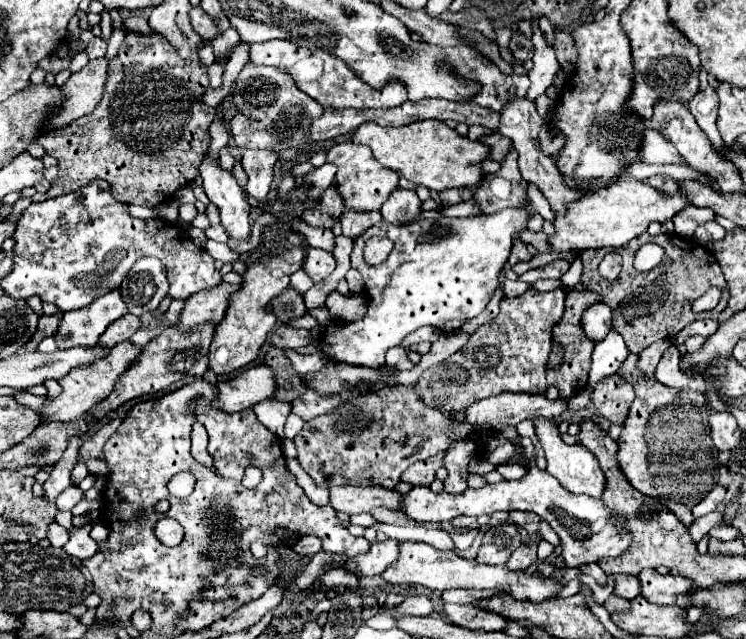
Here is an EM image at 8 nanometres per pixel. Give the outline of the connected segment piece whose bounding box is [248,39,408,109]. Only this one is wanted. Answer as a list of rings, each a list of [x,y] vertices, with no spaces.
[[[266,41],[266,43],[252,43],[248,49],[248,61],[252,65],[270,65],[278,67],[284,73],[290,73],[290,77],[296,81],[298,89],[316,99],[324,107],[334,107],[334,109],[344,109],[344,107],[354,107],[354,109],[390,109],[402,105],[406,97],[406,89],[398,85],[398,81],[392,81],[386,85],[386,89],[374,91],[372,87],[364,87],[362,79],[336,55],[318,49],[318,47],[300,47],[292,41]]]

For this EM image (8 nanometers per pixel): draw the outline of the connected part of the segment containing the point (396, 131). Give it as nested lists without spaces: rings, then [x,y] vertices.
[[[426,119],[404,127],[382,127],[378,123],[362,123],[354,137],[354,143],[372,149],[374,159],[386,169],[402,173],[414,185],[424,185],[432,191],[446,191],[454,187],[478,187],[484,179],[482,161],[490,157],[490,147],[482,141],[470,141],[446,127],[442,121]]]

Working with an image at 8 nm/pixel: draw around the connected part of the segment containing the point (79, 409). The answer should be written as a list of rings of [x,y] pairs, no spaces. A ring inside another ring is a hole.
[[[124,341],[116,347],[110,349],[110,353],[98,361],[94,361],[92,365],[80,365],[74,367],[66,377],[58,379],[58,383],[62,385],[62,393],[56,399],[46,397],[44,401],[44,409],[42,409],[42,419],[50,421],[72,421],[76,417],[86,415],[86,411],[96,405],[98,401],[102,401],[104,397],[108,397],[110,389],[114,387],[114,381],[120,377],[122,371],[126,371],[130,367],[130,361],[134,361],[134,357],[138,357],[138,347],[134,347],[130,341]]]

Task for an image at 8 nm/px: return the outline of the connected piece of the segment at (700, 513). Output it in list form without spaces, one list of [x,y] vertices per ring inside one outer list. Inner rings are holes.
[[[716,485],[716,487],[712,489],[712,493],[710,493],[700,505],[696,505],[696,507],[692,509],[692,513],[694,513],[696,517],[704,517],[704,515],[708,515],[710,511],[714,511],[714,509],[724,501],[724,495],[726,495],[726,489],[720,487],[720,485]]]

